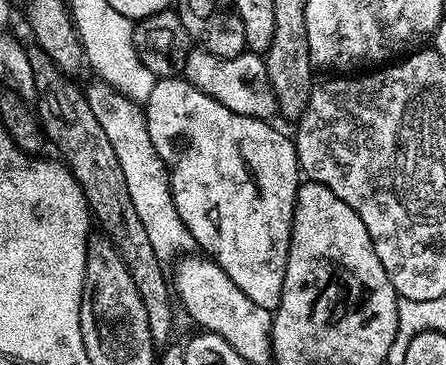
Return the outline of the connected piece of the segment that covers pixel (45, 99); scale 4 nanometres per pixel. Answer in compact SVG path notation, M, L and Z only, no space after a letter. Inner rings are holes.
M32 45L27 48L27 53L30 69L34 69L34 111L47 142L60 150L59 158L79 181L95 222L118 249L122 261L126 261L126 269L130 269L130 277L134 277L134 285L138 293L142 293L142 305L146 305L146 321L150 321L152 343L157 349L163 349L173 338L174 293L170 288L170 275L167 270L164 272L165 260L154 253L154 245L146 234L146 225L142 225L142 217L138 217L138 209L134 209L134 201L130 201L126 173L122 173L122 161L118 161L118 153L114 153L112 139L106 129L102 129L96 111L90 109L87 94L72 84L73 80L60 71L54 61L50 61L46 52Z

